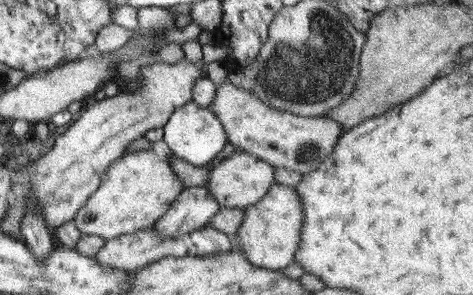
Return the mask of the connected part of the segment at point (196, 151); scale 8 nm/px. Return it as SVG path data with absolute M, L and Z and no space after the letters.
M190 101L178 107L164 126L164 139L166 146L173 151L173 155L194 165L207 166L215 161L216 155L229 143L220 119L208 108L198 106Z

